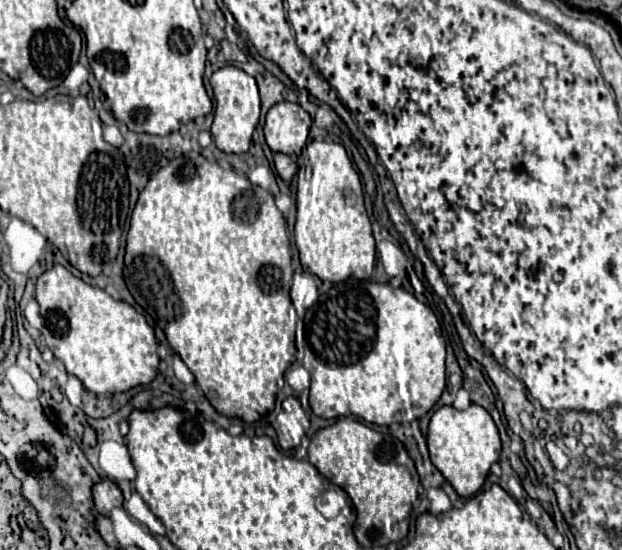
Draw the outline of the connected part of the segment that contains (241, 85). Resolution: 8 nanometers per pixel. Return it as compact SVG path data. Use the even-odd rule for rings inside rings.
M228 65L212 73L210 85L216 99L216 113L212 123L212 137L216 147L224 153L246 153L260 117L260 95L254 77L244 73L240 67Z

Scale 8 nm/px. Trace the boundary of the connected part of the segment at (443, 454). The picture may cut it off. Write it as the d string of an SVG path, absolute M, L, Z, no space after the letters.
M474 403L464 411L458 411L448 405L440 407L430 419L426 441L432 463L452 483L452 487L460 497L472 497L484 485L490 465L498 461L502 451L494 419L484 407Z

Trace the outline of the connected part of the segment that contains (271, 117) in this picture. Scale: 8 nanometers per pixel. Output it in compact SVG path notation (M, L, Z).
M276 103L266 113L264 135L266 143L272 151L286 155L300 155L306 145L308 131L312 125L312 117L296 103Z

